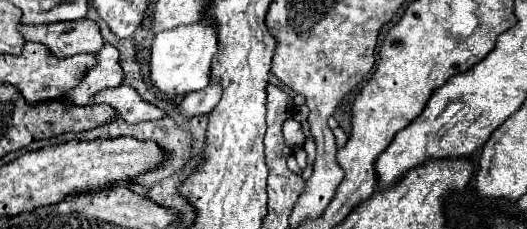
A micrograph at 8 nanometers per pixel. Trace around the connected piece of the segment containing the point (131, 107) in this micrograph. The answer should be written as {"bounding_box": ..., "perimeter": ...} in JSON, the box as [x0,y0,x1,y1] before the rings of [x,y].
{"bounding_box":[95,85,165,123],"perimeter":[[[119,85],[115,89],[99,91],[99,95],[95,97],[95,103],[111,105],[119,113],[119,117],[123,117],[127,123],[139,123],[139,121],[165,117],[165,113],[159,107],[143,101],[137,95],[137,91],[133,91],[133,87],[129,85]]]}

